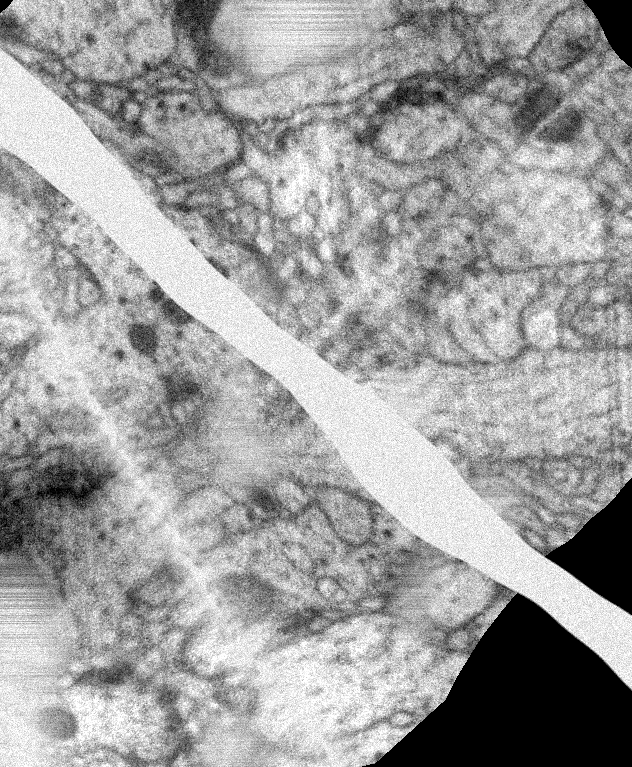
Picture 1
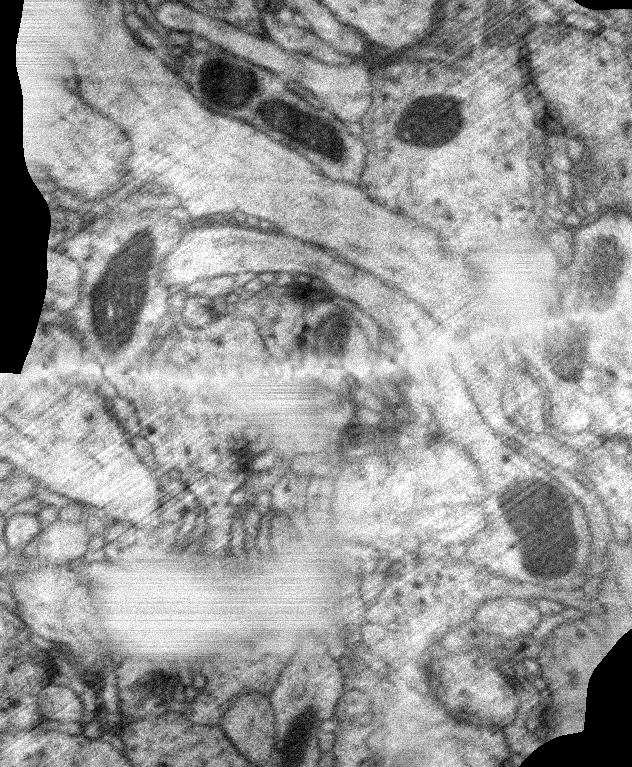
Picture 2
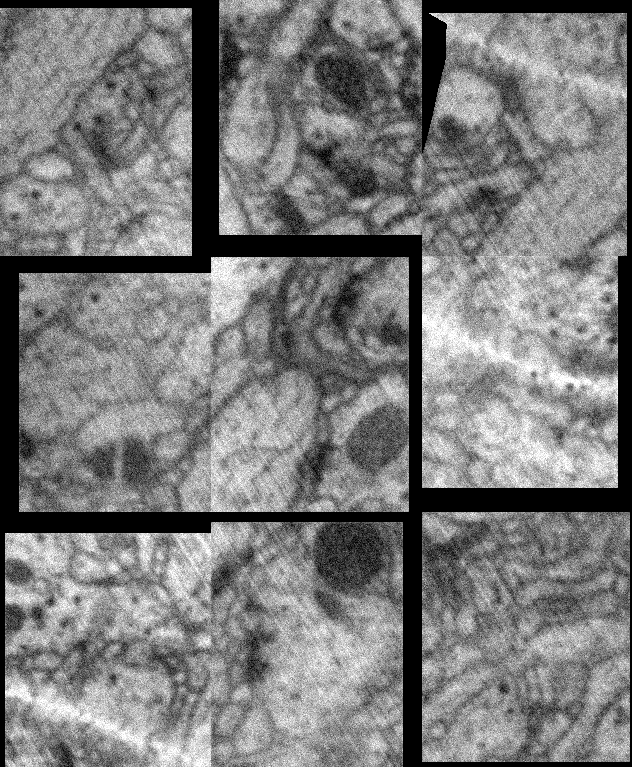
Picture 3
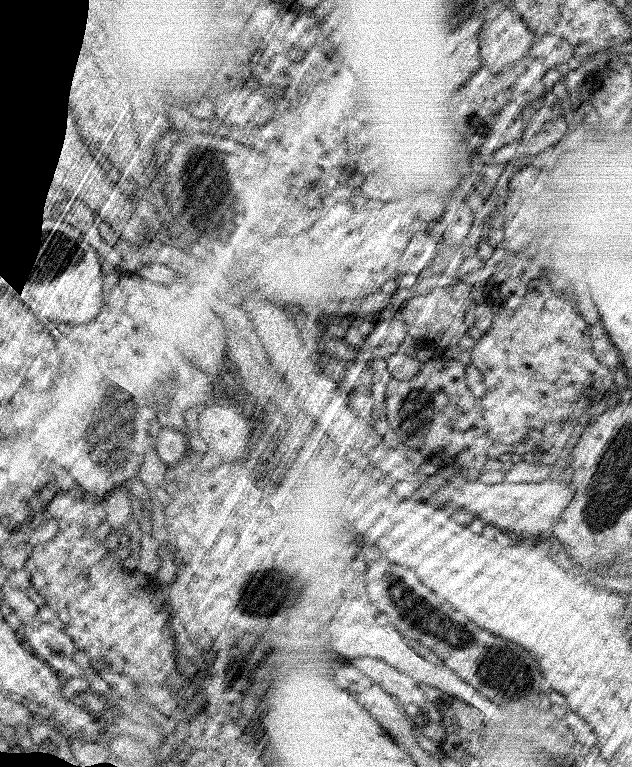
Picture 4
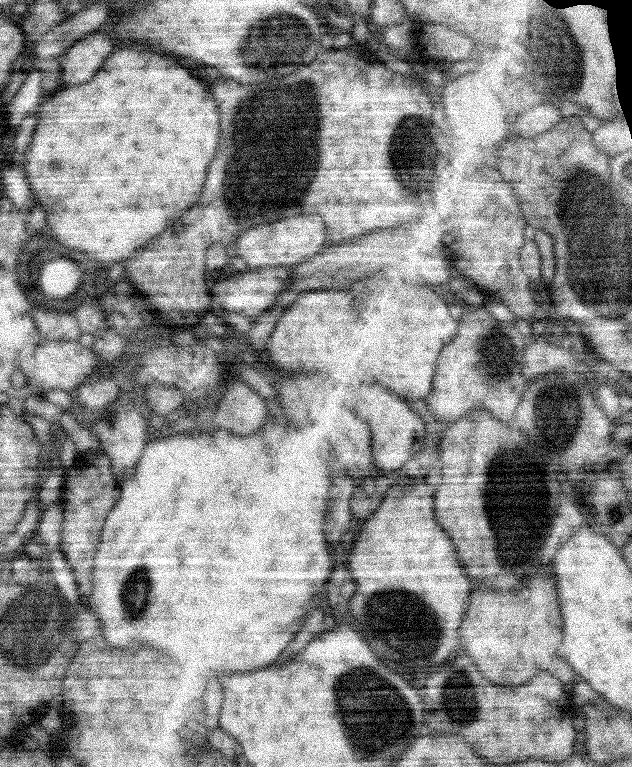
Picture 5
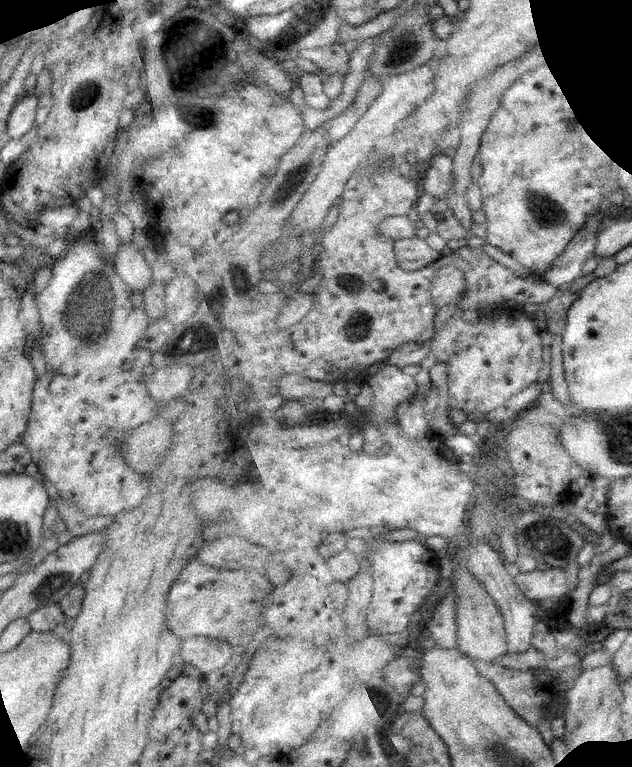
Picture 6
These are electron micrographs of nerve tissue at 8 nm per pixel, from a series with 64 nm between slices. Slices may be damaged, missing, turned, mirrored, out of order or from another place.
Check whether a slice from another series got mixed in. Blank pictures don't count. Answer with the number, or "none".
5

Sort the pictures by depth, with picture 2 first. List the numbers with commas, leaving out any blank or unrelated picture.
2, 4, 6, 3, 1

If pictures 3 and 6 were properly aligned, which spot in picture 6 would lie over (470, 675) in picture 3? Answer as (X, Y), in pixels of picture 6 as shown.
(342, 149)

